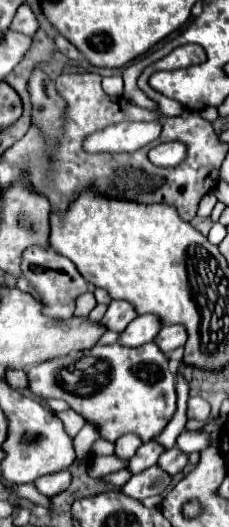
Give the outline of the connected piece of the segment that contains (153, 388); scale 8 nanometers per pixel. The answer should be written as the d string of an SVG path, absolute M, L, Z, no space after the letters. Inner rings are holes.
M154 342L138 348L96 344L90 350L32 366L26 372L34 396L64 400L86 422L96 426L100 438L112 444L124 434L136 434L142 442L152 440L176 410L176 378L168 370L168 358Z

